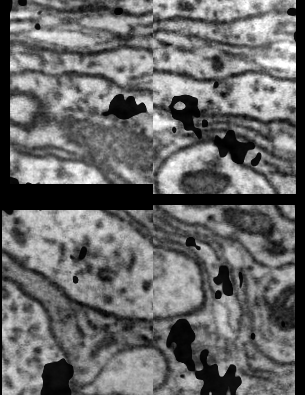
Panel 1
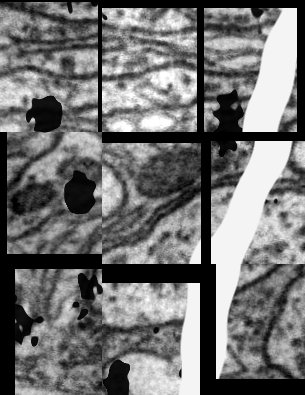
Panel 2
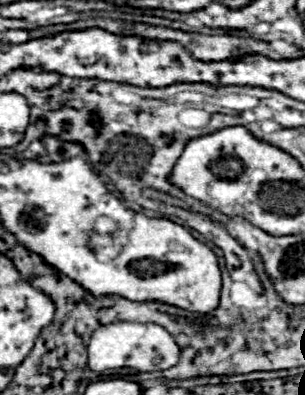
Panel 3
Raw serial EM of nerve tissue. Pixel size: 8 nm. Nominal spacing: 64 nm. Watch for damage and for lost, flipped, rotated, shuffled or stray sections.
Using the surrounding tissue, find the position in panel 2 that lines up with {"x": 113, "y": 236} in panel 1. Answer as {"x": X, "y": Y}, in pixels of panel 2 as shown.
{"x": 175, "y": 232}

